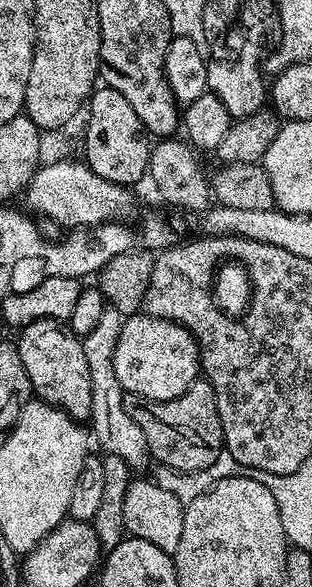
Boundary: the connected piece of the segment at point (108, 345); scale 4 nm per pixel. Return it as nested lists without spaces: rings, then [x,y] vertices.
[[[110,307],[101,311],[101,319],[97,319],[93,331],[81,338],[85,351],[85,363],[89,365],[89,379],[91,380],[91,416],[89,429],[93,434],[93,441],[100,445],[108,457],[121,459],[125,464],[138,467],[149,461],[145,435],[141,435],[141,427],[133,423],[133,419],[125,411],[123,399],[124,390],[119,387],[119,380],[113,371],[113,351],[117,347],[117,339],[125,320],[124,314]]]

